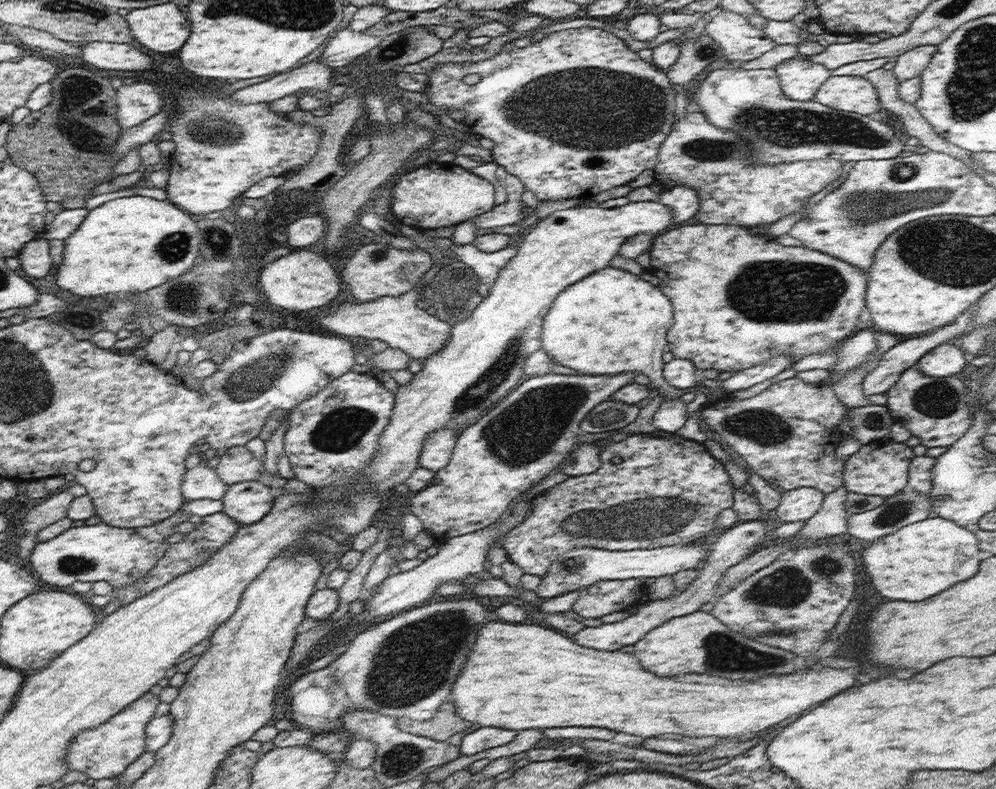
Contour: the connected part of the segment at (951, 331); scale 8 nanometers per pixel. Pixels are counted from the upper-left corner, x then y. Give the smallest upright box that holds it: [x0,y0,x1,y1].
[863,304,977,398]

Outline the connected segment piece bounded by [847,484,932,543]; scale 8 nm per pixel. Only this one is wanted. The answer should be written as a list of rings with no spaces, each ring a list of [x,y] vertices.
[[[907,484],[901,492],[886,497],[884,504],[868,512],[849,516],[847,520],[847,535],[854,539],[860,538],[860,540],[872,543],[872,540],[878,540],[878,538],[882,538],[886,534],[894,534],[902,526],[926,520],[931,511],[931,495],[920,494],[912,488],[911,484]]]

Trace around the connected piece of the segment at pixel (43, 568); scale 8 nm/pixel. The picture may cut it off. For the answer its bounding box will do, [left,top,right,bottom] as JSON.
[29,499,222,592]

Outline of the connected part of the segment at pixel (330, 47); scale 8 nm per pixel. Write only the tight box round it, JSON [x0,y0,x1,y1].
[319,26,384,68]

